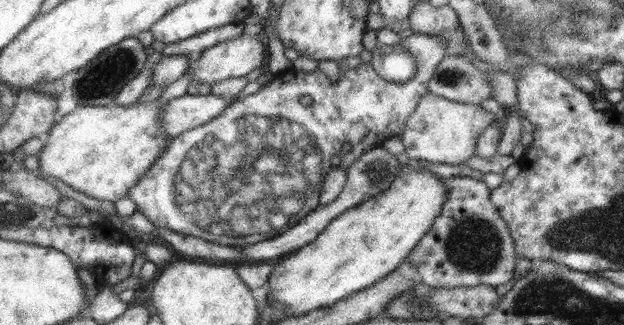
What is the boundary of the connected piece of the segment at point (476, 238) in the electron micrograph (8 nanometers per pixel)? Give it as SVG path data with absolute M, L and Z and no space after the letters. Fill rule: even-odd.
M462 173L443 180L447 196L441 213L431 229L412 250L409 275L433 289L475 287L487 285L497 287L515 278L515 241L501 217L499 209L491 201L491 189L484 182L471 180Z

